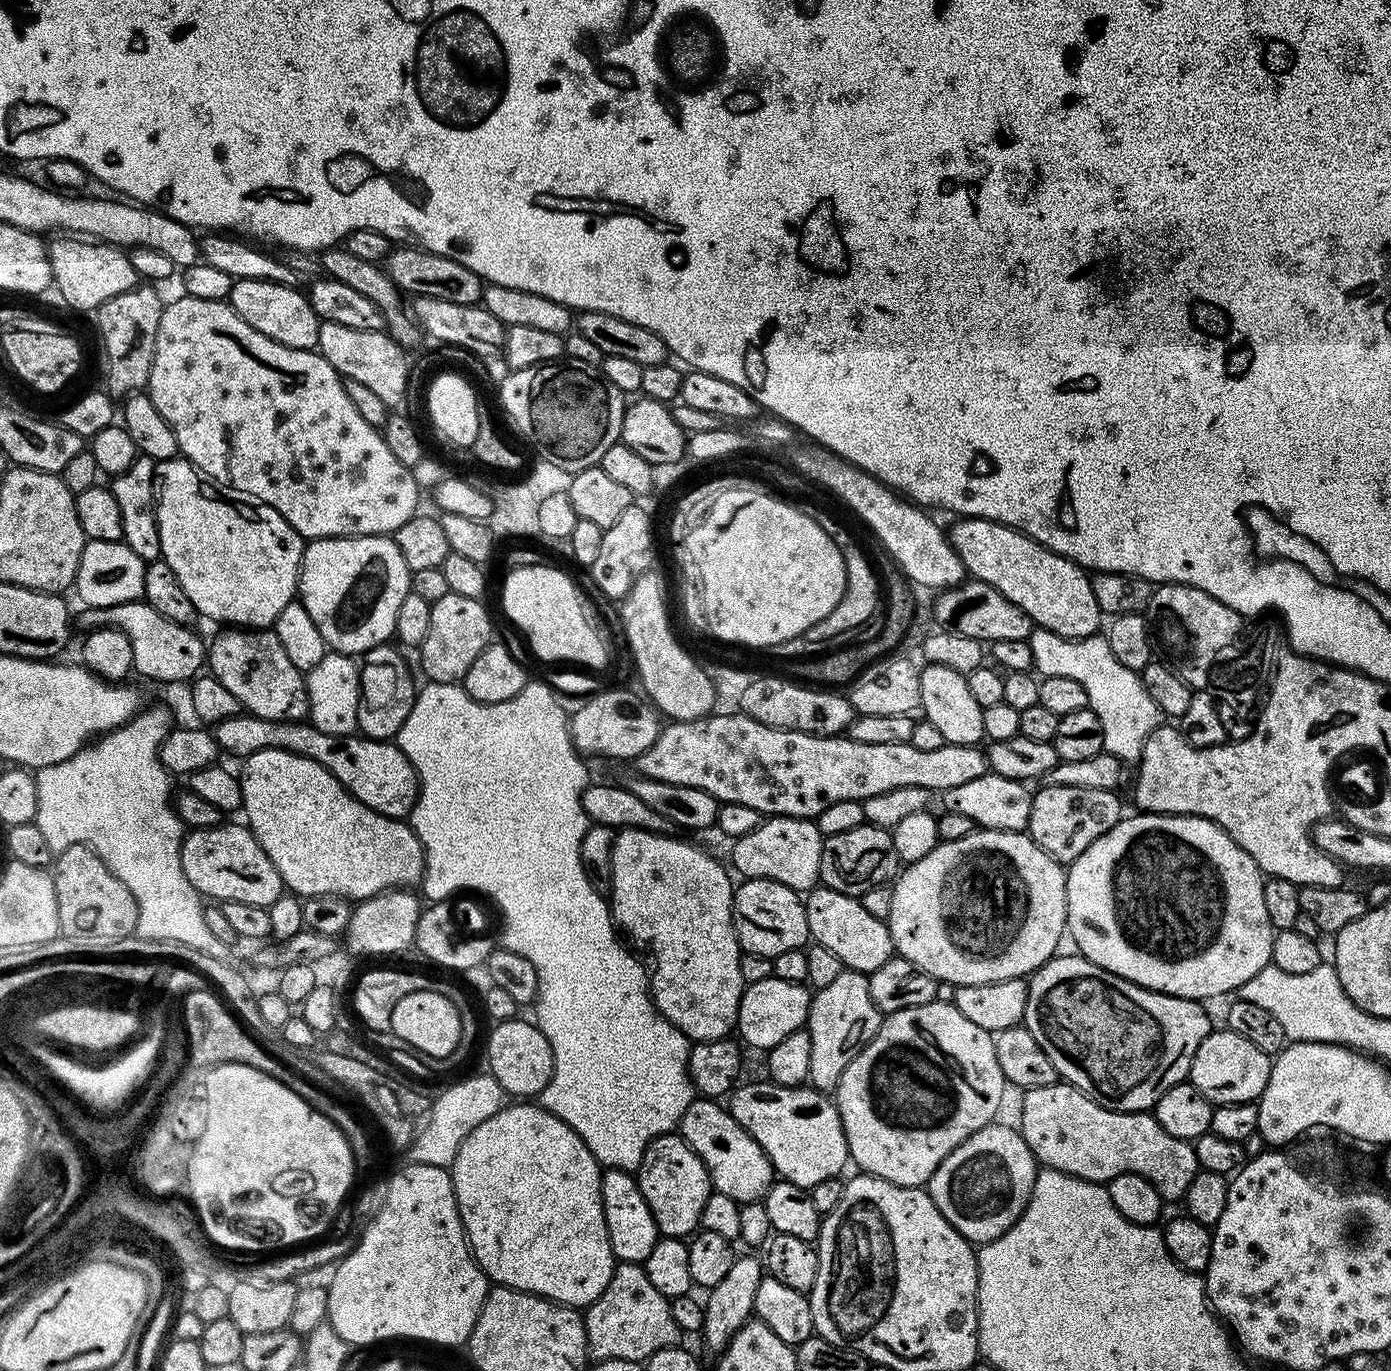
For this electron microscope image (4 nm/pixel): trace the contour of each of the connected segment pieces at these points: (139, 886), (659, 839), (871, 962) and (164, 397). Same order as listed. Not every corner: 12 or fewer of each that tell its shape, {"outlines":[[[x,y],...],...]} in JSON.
{"outlines":[[[147,708],[35,773],[53,853],[84,844],[135,935],[227,961],[182,870]],[[619,829],[610,911],[664,1019],[733,1035],[746,987],[725,868]],[[817,886],[809,937],[870,974],[894,954],[887,923],[859,898]],[[181,295],[147,396],[309,541],[422,488],[316,350]]]}

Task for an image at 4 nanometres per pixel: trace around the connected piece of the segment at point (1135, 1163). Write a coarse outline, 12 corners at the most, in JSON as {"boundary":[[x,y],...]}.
{"boundary":[[1067,1082],[1030,1088],[1018,1131],[1044,1168],[1138,1174],[1165,1202],[1201,1171],[1151,1111]]}

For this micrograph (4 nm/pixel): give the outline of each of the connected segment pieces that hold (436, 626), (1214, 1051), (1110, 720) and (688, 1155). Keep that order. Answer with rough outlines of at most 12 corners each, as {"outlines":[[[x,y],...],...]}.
{"outlines":[[[448,592],[430,610],[420,668],[460,684],[493,643],[483,599]],[[1213,1030],[1190,1082],[1217,1104],[1256,1102],[1273,1057]],[[1033,627],[1041,677],[1082,682],[1104,751],[1139,761],[1161,727],[1139,675],[1103,634]],[[683,1136],[652,1139],[642,1198],[661,1237],[700,1228],[714,1189]]]}

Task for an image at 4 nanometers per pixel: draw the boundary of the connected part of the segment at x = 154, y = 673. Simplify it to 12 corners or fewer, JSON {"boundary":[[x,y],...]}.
{"boundary":[[143,599],[83,609],[84,630],[130,638],[133,669],[160,684],[191,681],[206,644]]}

